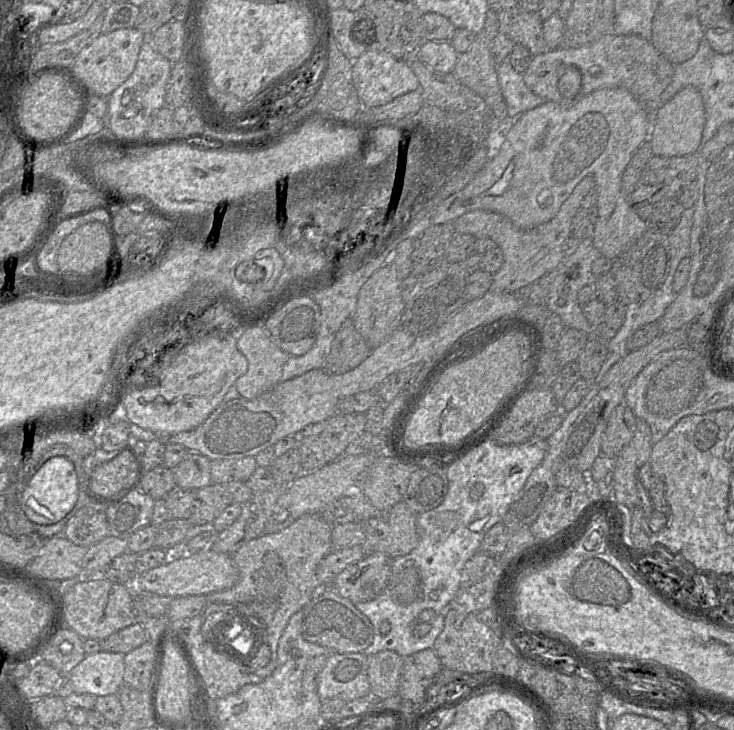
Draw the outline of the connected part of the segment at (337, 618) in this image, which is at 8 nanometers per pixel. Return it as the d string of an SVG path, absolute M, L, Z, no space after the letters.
M323 586L302 611L301 633L307 642L346 654L362 653L373 641L373 627L369 619L331 586Z

